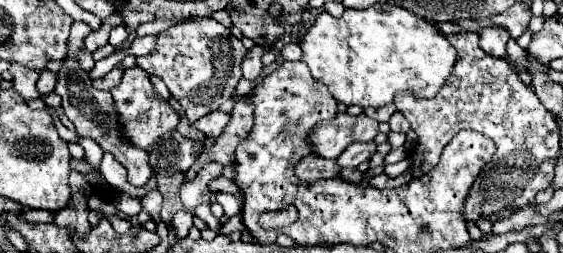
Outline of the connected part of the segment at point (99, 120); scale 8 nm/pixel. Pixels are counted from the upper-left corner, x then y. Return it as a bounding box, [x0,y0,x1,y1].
[54,21,152,187]

